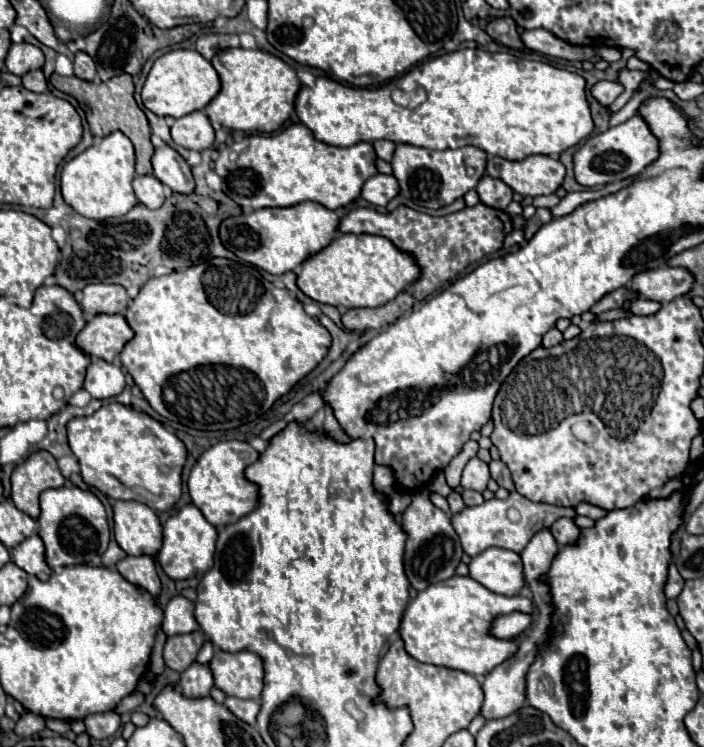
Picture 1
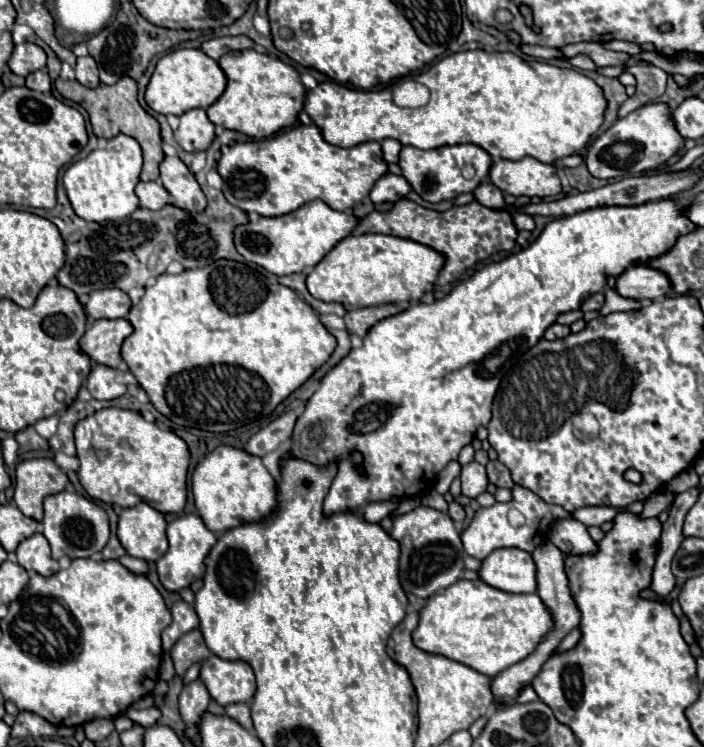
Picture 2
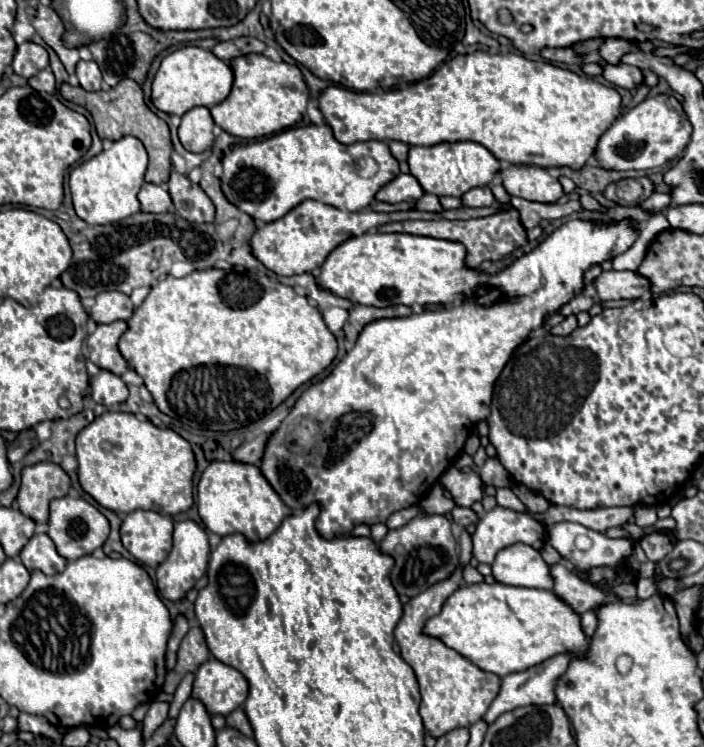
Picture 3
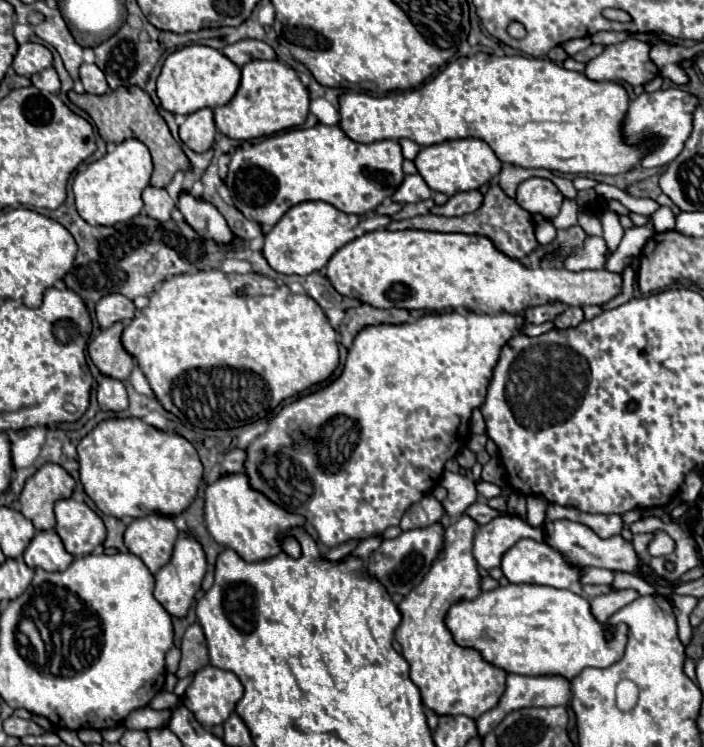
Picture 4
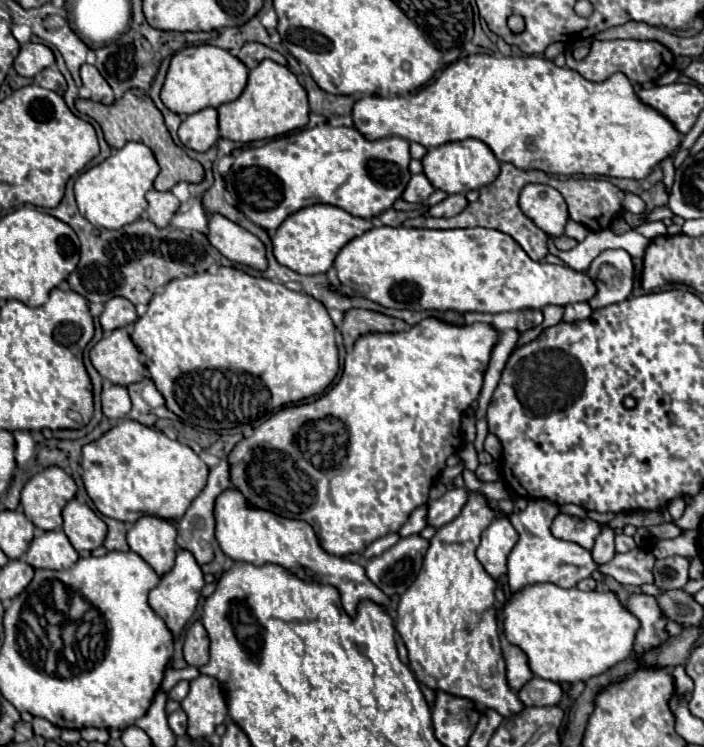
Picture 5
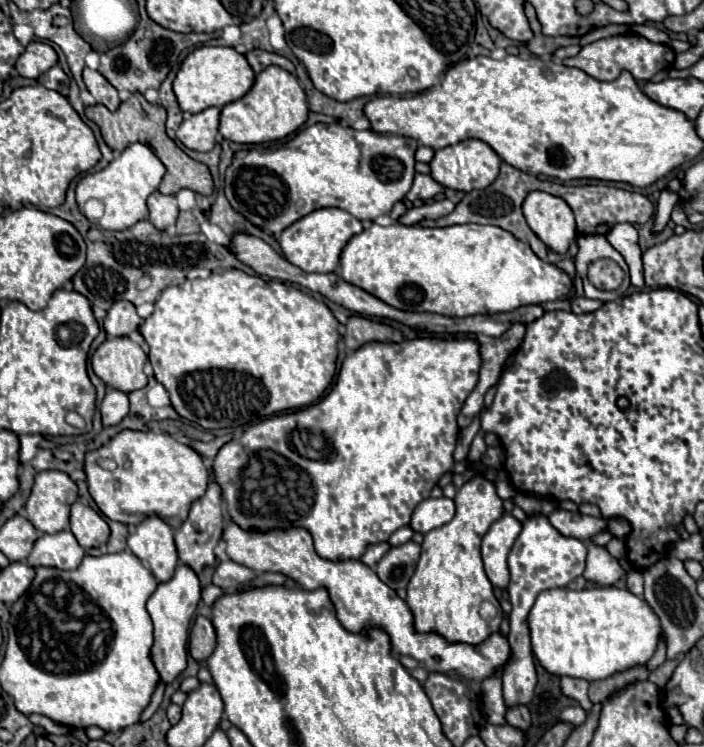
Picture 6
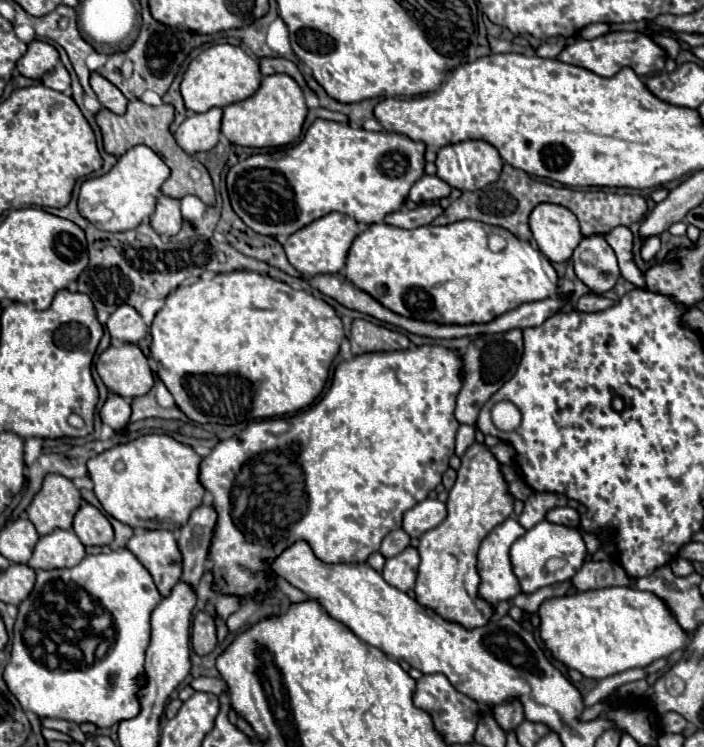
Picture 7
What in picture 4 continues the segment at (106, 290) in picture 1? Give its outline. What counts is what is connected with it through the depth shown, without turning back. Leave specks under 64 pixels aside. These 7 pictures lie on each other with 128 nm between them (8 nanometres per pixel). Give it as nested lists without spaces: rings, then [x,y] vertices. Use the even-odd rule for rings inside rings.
[[[108,294],[96,304],[96,320],[100,328],[110,328],[116,322],[132,320],[136,314],[136,308],[132,300],[120,294]]]

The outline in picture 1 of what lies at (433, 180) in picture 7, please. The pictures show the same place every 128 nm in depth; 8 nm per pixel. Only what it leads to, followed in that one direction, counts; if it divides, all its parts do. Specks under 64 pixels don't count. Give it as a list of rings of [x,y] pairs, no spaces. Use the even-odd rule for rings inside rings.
[[[376,174],[366,180],[362,188],[362,198],[374,206],[386,206],[398,192],[400,186],[396,184],[396,178],[392,174]]]

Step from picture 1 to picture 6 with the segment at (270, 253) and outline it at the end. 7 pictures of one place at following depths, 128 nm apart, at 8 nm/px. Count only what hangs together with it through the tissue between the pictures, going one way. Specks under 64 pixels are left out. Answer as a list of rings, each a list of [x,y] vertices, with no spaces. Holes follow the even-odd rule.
[[[322,208],[288,226],[280,236],[280,246],[288,262],[304,272],[334,272],[346,242],[362,232],[362,222],[340,208]]]

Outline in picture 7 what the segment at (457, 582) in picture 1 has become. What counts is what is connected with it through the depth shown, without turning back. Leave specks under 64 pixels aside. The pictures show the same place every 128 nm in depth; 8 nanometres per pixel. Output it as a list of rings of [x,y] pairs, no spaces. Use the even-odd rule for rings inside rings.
[[[600,588],[588,592],[576,592],[562,598],[546,600],[540,610],[540,636],[546,648],[568,668],[582,672],[586,678],[608,678],[612,674],[642,668],[658,658],[668,658],[676,650],[684,650],[688,642],[688,632],[676,622],[670,608],[652,592],[640,592],[636,588]]]

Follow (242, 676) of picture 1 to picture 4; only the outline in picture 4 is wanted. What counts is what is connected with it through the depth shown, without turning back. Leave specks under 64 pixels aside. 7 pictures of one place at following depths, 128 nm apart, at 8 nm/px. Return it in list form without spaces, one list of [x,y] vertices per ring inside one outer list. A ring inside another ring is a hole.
[[[206,666],[196,672],[192,684],[188,686],[184,706],[206,730],[210,730],[212,726],[222,724],[234,712],[234,706],[242,694],[244,688],[236,674]]]

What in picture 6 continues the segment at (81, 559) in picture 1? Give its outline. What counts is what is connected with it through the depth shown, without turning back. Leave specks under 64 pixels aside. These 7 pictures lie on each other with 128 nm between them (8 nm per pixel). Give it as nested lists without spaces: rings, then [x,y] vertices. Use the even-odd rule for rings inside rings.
[[[72,504],[72,514],[70,514],[70,530],[76,536],[78,544],[82,548],[94,548],[106,544],[110,536],[110,528],[106,520],[92,510],[86,504]]]

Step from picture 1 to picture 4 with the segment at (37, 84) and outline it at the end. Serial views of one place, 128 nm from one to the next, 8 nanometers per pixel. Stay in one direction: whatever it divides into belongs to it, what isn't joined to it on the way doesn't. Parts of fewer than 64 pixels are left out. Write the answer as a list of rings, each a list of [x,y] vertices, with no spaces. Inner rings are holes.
[[[46,68],[44,72],[34,74],[30,80],[40,90],[48,90],[48,92],[58,92],[60,90],[60,80],[58,80],[58,74],[56,74],[54,68]]]

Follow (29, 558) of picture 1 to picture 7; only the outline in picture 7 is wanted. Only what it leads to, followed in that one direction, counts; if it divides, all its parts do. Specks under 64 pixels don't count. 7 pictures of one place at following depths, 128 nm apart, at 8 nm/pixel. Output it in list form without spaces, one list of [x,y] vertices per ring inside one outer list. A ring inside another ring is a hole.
[[[54,530],[38,540],[34,554],[28,562],[34,570],[72,568],[86,556],[84,544],[70,530]]]

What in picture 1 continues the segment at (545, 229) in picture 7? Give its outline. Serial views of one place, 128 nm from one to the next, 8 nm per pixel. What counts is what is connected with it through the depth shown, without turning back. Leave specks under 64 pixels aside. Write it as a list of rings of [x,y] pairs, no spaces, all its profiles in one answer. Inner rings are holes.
[[[488,156],[486,172],[506,182],[520,196],[554,194],[564,180],[564,166],[552,156],[528,156],[520,162]]]

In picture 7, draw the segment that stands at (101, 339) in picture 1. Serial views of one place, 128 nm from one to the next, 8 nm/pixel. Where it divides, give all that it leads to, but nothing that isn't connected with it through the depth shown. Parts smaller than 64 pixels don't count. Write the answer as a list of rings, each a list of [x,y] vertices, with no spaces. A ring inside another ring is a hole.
[[[134,344],[110,346],[106,352],[100,354],[96,370],[108,390],[128,400],[148,394],[154,386],[148,358]]]

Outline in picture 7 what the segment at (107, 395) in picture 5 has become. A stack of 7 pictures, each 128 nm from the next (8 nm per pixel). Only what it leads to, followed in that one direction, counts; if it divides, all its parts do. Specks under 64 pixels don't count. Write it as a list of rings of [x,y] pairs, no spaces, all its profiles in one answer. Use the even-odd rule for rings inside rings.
[[[110,392],[106,404],[100,410],[100,418],[104,424],[108,424],[114,430],[122,430],[128,424],[130,418],[130,404],[126,398]]]

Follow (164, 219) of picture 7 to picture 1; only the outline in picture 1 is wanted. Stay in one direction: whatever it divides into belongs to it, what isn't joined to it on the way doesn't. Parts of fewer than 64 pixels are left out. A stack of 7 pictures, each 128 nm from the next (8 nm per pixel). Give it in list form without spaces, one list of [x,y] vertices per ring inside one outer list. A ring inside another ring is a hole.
[[[136,176],[134,192],[138,196],[138,202],[152,210],[160,208],[160,204],[166,200],[166,188],[156,176]]]

